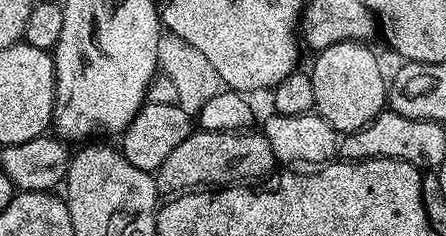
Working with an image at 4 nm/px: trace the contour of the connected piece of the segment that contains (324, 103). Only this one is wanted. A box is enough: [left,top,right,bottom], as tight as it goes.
[310,41,388,135]

